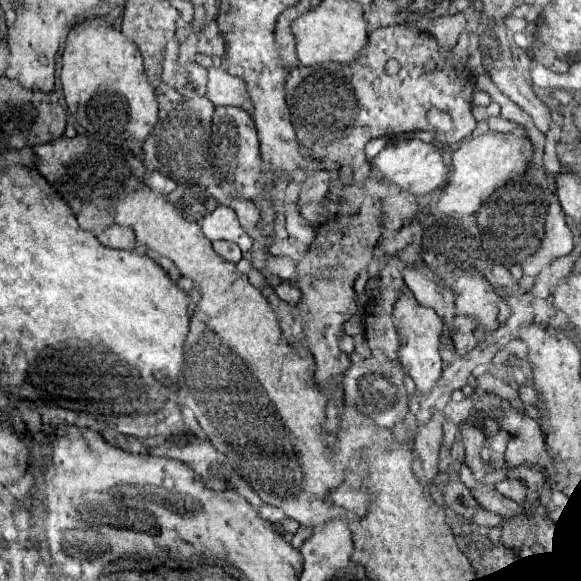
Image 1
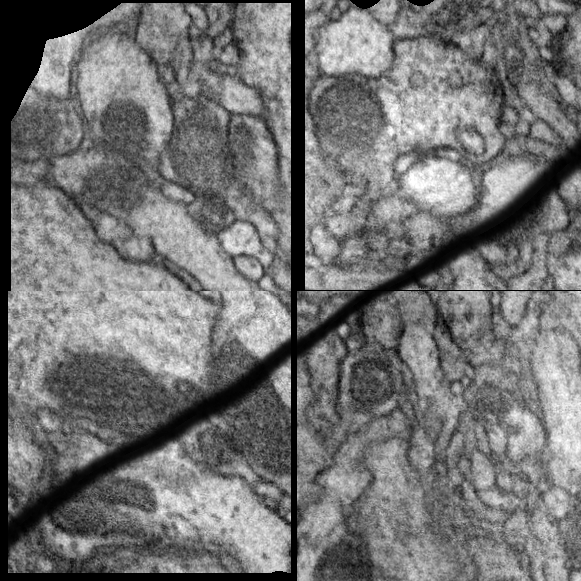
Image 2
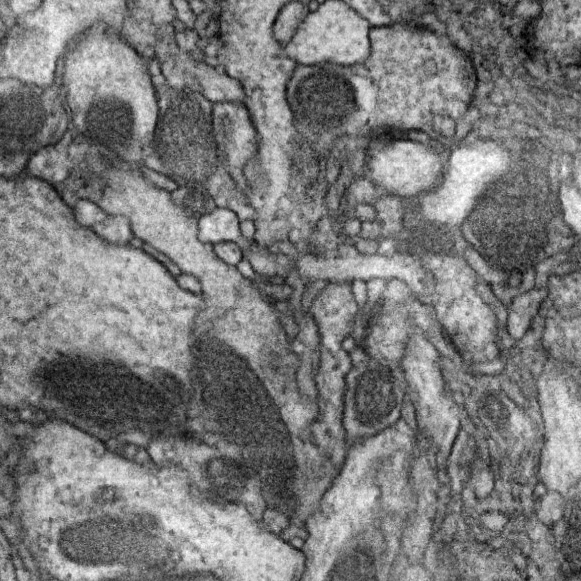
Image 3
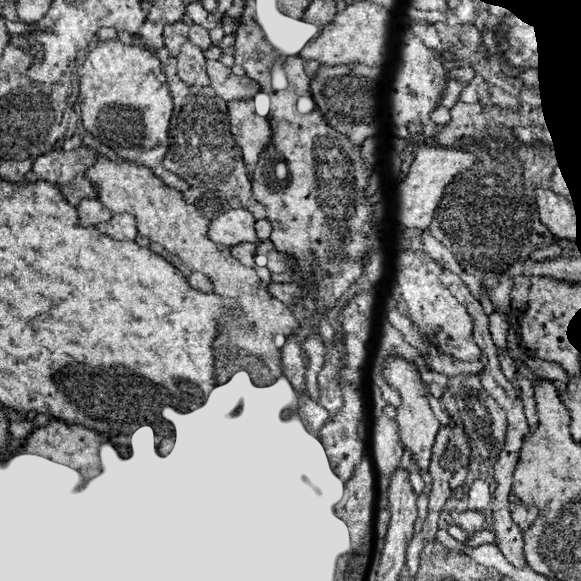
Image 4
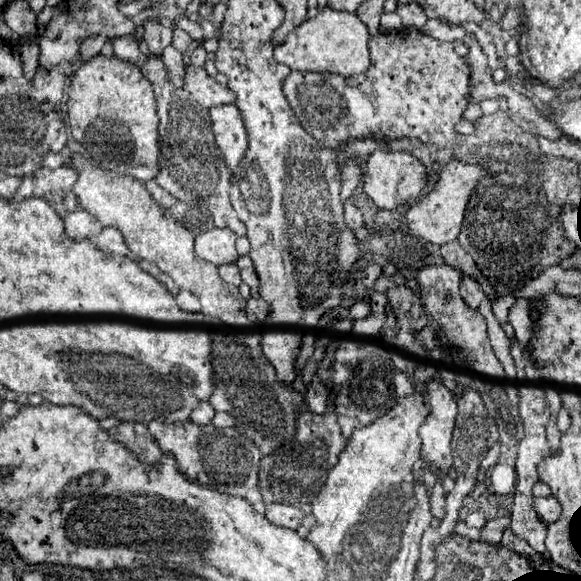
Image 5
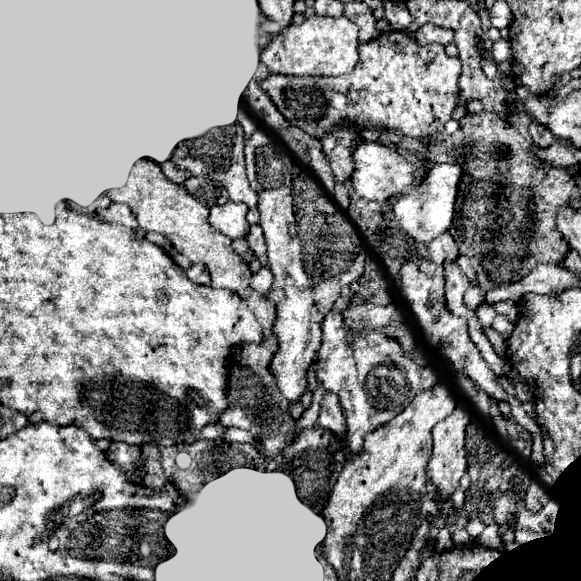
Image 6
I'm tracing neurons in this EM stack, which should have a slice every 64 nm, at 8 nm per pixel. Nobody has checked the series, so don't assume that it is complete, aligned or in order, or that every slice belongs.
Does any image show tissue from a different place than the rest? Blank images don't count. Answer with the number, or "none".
none

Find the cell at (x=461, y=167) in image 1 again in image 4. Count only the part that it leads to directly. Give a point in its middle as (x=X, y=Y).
(x=411, y=205)

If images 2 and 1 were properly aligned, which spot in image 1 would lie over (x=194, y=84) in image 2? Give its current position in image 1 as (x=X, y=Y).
(x=179, y=76)

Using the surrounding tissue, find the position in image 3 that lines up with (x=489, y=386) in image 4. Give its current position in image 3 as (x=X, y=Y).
(x=506, y=387)

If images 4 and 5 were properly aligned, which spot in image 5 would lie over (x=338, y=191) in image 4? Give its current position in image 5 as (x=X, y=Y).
(x=312, y=206)

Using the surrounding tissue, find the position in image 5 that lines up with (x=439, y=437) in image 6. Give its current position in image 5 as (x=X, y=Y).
(x=425, y=437)

